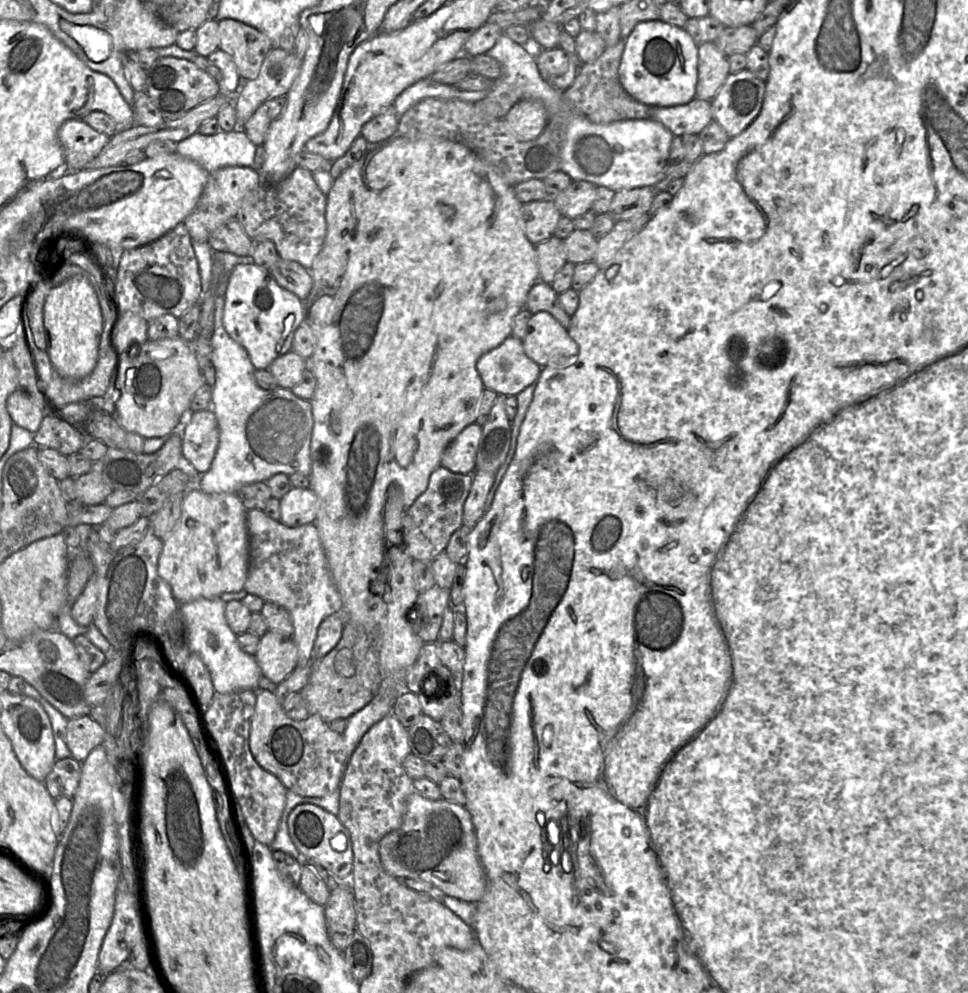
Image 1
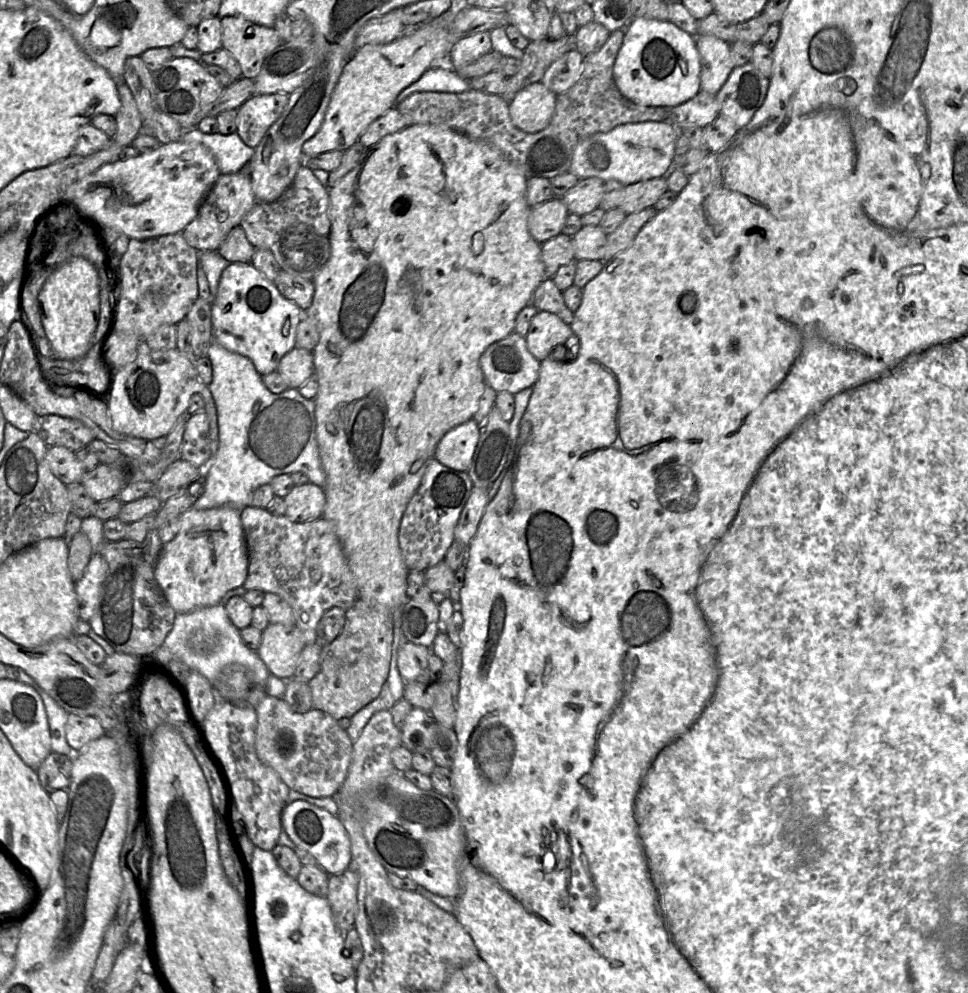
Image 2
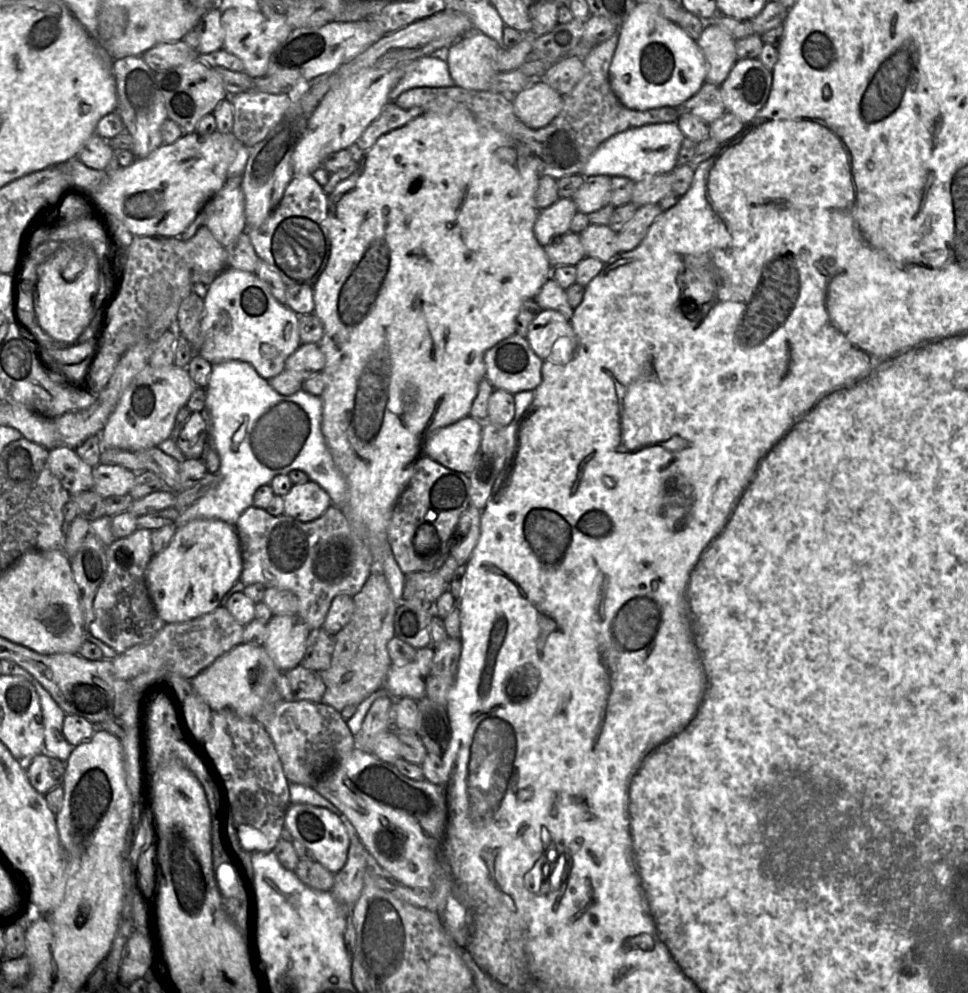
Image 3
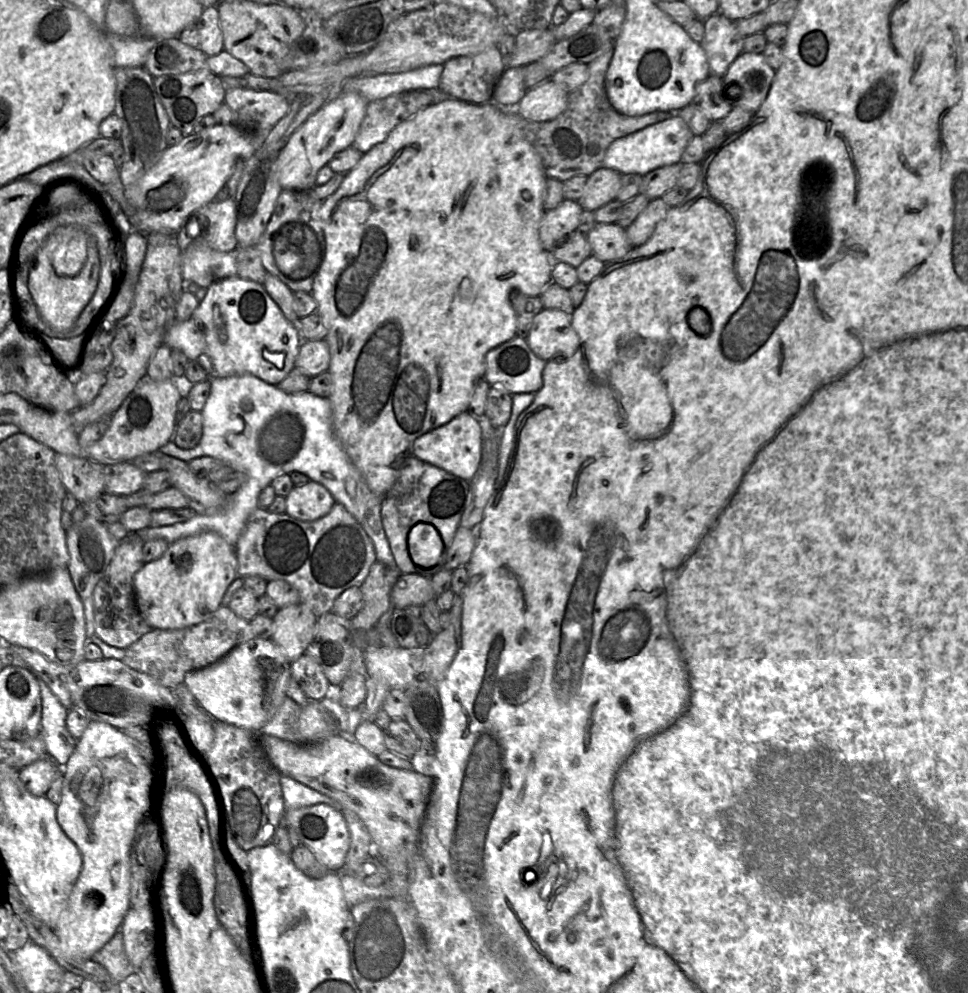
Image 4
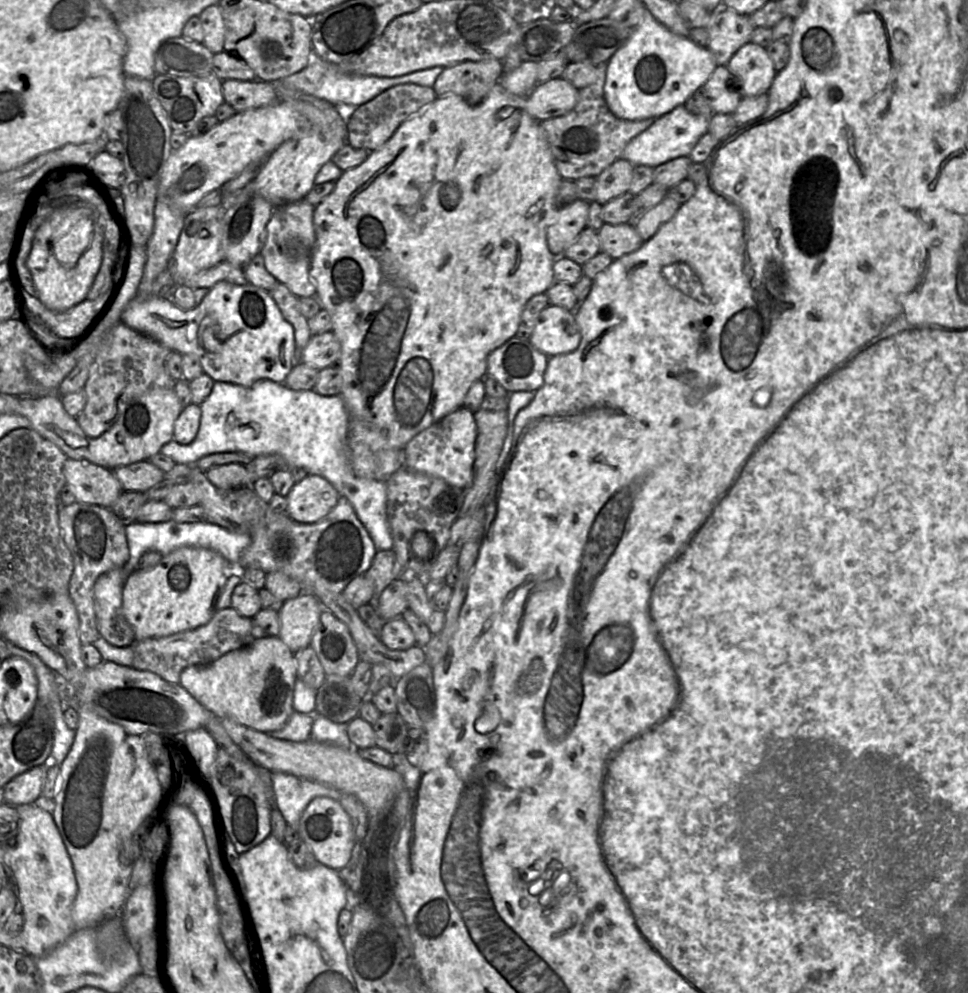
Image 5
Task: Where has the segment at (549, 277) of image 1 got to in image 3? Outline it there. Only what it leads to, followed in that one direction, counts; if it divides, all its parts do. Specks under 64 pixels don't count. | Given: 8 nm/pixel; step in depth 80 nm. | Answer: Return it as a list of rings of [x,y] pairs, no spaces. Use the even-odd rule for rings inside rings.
[[[571,231],[544,246],[544,250],[553,267],[576,266],[586,256],[580,235]]]

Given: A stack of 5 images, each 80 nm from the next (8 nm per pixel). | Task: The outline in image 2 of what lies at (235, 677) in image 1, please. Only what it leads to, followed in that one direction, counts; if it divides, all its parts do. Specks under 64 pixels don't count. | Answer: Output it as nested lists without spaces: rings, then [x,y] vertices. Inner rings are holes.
[[[219,603],[214,606],[198,608],[187,613],[177,613],[175,620],[187,620],[186,625],[191,625],[193,631],[203,631],[206,635],[214,635],[214,637],[218,639],[217,648],[209,652],[207,655],[199,655],[195,652],[185,652],[180,658],[181,661],[184,662],[190,670],[200,672],[213,685],[217,682],[222,671],[227,667],[232,665],[242,666],[251,676],[251,689],[247,693],[247,697],[242,704],[256,708],[265,697],[266,684],[270,672],[258,656],[257,651],[249,649],[243,642],[240,630],[231,622],[225,605]]]

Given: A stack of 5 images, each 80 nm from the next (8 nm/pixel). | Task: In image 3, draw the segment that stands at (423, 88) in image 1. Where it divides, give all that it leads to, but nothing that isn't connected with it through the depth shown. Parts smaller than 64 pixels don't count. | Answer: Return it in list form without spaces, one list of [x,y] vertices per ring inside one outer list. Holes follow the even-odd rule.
[[[441,55],[424,56],[405,68],[405,75],[389,93],[390,101],[395,101],[403,92],[418,87],[455,86],[448,65]]]

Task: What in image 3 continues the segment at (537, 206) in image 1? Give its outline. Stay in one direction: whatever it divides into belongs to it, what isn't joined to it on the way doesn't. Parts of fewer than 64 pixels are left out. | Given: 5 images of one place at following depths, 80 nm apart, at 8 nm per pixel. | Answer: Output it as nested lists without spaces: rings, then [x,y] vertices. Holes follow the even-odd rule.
[[[559,198],[551,206],[539,211],[534,234],[544,247],[570,231],[570,224],[577,212],[572,198]]]

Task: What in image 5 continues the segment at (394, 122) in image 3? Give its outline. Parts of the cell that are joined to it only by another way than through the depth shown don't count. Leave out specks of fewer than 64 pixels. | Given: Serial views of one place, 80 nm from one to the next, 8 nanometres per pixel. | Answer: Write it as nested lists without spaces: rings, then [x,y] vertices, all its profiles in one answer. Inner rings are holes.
[[[401,84],[389,88],[360,107],[349,109],[347,115],[347,144],[372,152],[383,146],[399,126],[437,99],[433,87],[417,84]]]

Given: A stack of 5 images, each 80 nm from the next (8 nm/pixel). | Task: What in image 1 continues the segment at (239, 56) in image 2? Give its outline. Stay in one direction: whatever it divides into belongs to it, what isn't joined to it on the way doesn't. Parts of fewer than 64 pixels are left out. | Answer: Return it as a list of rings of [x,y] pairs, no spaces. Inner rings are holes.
[[[234,19],[219,23],[220,49],[231,56],[243,81],[255,79],[273,49],[270,38],[258,29]]]

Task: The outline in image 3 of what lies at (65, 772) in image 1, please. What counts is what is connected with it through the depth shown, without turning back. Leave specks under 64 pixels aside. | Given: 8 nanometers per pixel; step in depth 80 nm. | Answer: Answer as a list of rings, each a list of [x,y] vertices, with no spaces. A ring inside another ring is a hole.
[[[40,753],[25,762],[26,774],[31,785],[44,796],[63,783],[65,767],[65,762],[46,753]]]

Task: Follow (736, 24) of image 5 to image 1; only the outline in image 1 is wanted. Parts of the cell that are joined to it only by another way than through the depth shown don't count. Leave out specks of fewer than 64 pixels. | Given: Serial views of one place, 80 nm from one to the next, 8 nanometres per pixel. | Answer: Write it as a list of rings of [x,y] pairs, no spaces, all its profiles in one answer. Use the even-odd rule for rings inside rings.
[[[705,42],[698,46],[695,98],[712,101],[729,74],[728,56],[714,42]]]

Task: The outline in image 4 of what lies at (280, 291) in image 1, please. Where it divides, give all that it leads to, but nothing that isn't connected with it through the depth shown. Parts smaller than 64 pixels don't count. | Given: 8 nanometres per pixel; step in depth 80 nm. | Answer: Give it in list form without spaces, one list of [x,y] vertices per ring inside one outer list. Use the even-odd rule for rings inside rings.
[[[234,276],[212,283],[191,318],[175,321],[168,328],[163,344],[172,350],[182,351],[189,360],[198,362],[209,378],[251,374],[266,383],[278,385],[295,367],[302,341],[298,329],[284,316],[263,284]]]

